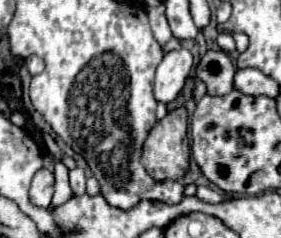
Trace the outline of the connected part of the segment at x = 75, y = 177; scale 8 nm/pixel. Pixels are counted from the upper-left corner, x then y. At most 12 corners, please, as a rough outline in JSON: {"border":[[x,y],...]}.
{"border":[[82,168],[70,170],[70,188],[74,196],[86,192]]}

